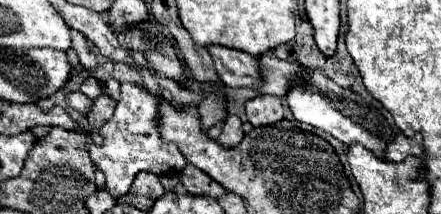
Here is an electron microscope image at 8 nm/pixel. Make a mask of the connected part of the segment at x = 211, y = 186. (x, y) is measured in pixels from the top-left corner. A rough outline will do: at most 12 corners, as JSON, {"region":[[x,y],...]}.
{"region":[[188,164],[180,182],[190,194],[218,198],[224,186]]}

